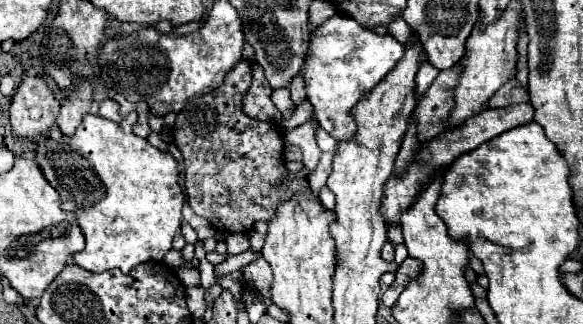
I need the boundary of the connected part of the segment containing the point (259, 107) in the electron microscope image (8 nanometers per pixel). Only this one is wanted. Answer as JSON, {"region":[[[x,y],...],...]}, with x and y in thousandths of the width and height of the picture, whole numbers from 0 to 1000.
{"region":[[[432,188],[432,219],[436,219],[432,225],[432,269],[425,275],[425,293],[419,299],[419,349],[436,361],[436,367],[480,380],[484,373],[484,349],[463,312],[467,269],[453,244],[449,207],[439,188]]]}

